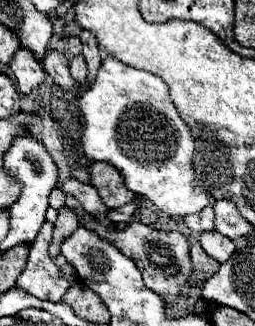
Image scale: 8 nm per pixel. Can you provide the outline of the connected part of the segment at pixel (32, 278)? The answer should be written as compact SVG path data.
M45 222L31 244L27 264L17 278L17 286L41 300L59 302L67 290L67 282L53 264L53 260L49 258L51 232L53 232L53 224Z

